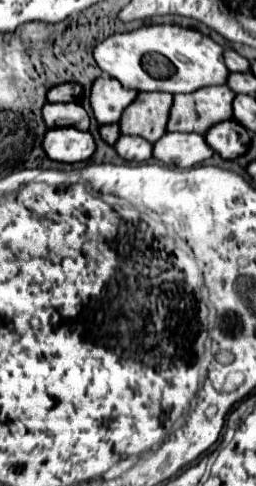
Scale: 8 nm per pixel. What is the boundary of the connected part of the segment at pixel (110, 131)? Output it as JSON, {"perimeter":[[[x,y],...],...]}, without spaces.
{"perimeter":[[[111,123],[111,125],[101,125],[101,127],[99,127],[99,133],[101,133],[103,141],[109,143],[109,145],[113,145],[113,143],[117,141],[117,137],[121,135],[121,133],[119,133],[119,125],[115,125],[115,123]]]}

